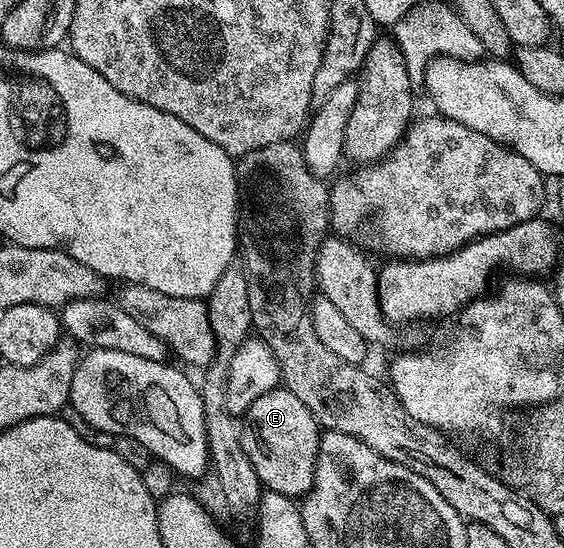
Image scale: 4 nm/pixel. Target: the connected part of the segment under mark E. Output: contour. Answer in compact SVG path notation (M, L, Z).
M286 386L269 390L253 402L241 420L241 446L257 470L264 489L286 498L302 498L311 491L315 481L315 463L319 453L321 429L314 414Z

